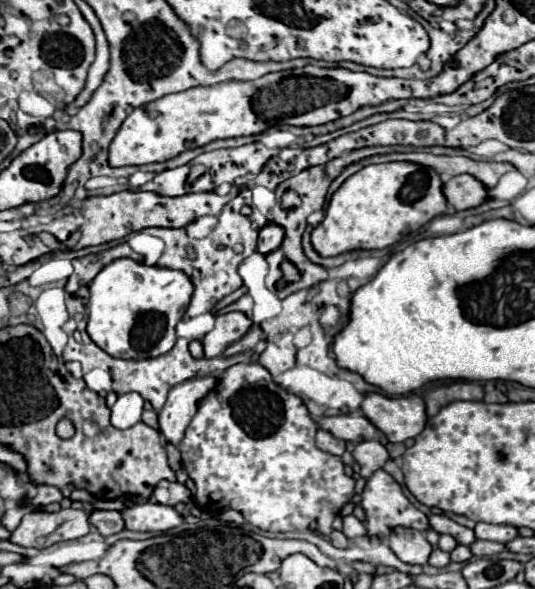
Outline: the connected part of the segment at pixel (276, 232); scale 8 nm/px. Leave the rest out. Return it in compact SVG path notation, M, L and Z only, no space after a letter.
M267 224L261 228L259 232L259 244L257 244L257 250L261 254L269 254L273 252L275 248L279 248L279 244L283 242L283 228L277 226L277 224Z

